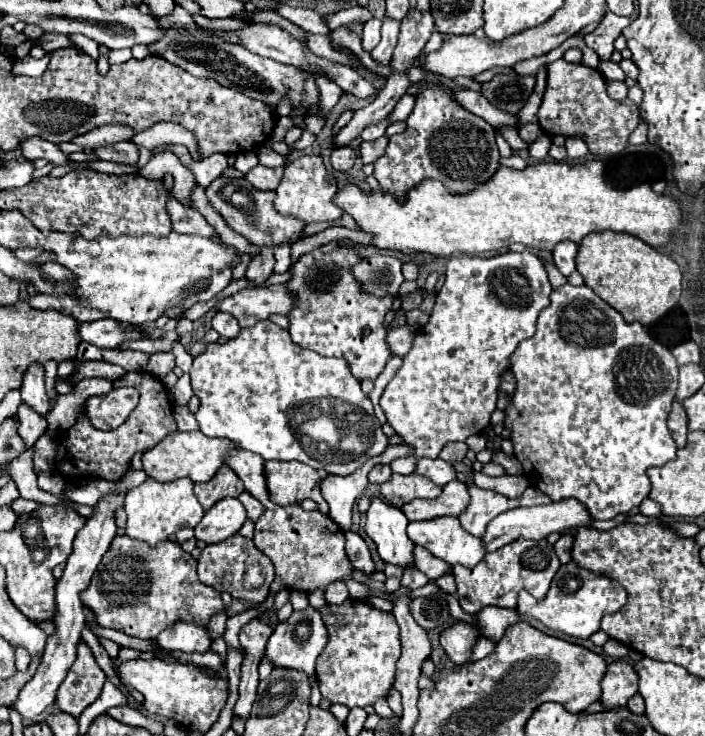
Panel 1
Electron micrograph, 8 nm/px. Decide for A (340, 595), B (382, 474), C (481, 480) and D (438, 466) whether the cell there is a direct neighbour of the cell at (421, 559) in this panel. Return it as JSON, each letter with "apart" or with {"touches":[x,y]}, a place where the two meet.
{"A":"apart","B":"apart","C":"apart","D":"apart"}

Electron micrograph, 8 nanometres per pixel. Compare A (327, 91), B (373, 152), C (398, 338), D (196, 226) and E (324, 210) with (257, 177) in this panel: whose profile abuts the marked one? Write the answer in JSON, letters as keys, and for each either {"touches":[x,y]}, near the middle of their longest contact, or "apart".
{"A":"apart","B":"apart","C":"apart","D":"apart","E":{"touches":[281,179]}}

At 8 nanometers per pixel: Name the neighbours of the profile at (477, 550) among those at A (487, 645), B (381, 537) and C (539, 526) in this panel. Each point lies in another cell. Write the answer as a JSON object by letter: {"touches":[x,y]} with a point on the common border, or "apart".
{"A":"apart","B":{"touches":[408,535]},"C":{"touches":[484,544]}}

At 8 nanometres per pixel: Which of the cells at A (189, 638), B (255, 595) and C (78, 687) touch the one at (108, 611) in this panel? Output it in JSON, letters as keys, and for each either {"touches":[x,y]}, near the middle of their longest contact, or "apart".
{"A":{"touches":[178,623]},"B":{"touches":[202,581]},"C":"apart"}

